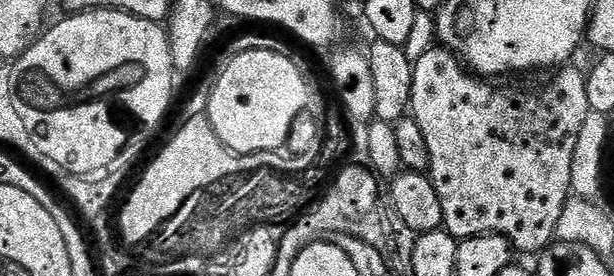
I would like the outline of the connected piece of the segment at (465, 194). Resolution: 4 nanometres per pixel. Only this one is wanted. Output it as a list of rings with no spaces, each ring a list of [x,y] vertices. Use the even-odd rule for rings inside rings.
[[[436,47],[425,51],[425,55],[421,55],[411,66],[411,74],[413,75],[413,83],[411,84],[411,107],[409,115],[417,123],[417,127],[421,127],[422,133],[425,135],[425,140],[429,146],[429,159],[431,160],[431,167],[429,170],[429,176],[433,187],[437,187],[437,199],[441,199],[441,211],[443,212],[443,228],[451,233],[457,239],[464,237],[480,237],[486,233],[496,233],[502,237],[508,237],[511,240],[512,250],[518,251],[519,249],[523,253],[535,253],[534,255],[542,254],[543,250],[548,248],[556,240],[555,232],[557,231],[557,219],[561,219],[561,211],[565,207],[565,203],[572,196],[571,191],[571,176],[573,175],[573,151],[577,151],[577,139],[581,135],[581,127],[585,127],[585,119],[591,116],[592,111],[589,107],[589,95],[585,95],[585,83],[587,82],[584,70],[571,69],[572,67],[563,67],[558,71],[552,72],[544,85],[531,85],[528,89],[522,89],[519,85],[499,85],[503,83],[492,83],[490,80],[484,79],[482,76],[476,75],[474,72],[468,71],[465,68],[463,61],[460,60],[450,49],[444,47]]]

